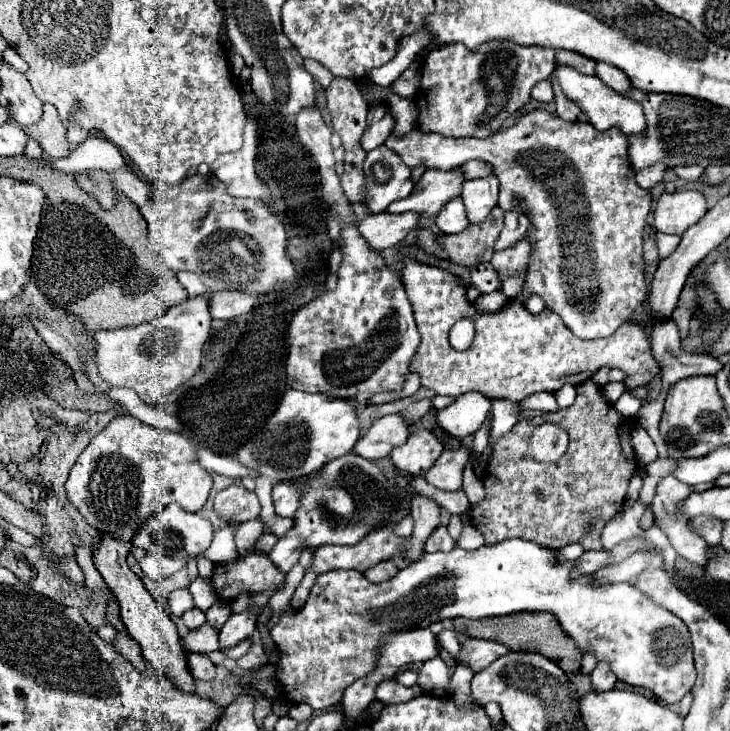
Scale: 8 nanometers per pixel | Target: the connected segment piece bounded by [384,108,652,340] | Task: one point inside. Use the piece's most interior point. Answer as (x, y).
(568, 173)

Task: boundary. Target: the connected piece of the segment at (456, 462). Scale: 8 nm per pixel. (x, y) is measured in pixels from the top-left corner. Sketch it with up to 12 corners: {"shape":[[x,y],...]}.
{"shape":[[444,450],[424,478],[446,492],[462,488],[470,450]]}

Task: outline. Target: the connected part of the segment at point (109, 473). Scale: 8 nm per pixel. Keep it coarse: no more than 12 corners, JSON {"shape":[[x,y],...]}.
{"shape":[[114,418],[78,456],[68,500],[130,542],[212,476],[178,432]]}

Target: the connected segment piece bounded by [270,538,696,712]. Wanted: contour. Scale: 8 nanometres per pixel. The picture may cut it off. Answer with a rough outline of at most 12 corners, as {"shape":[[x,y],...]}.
{"shape":[[520,540],[392,580],[316,576],[270,630],[290,704],[332,710],[398,630],[552,612],[618,680],[680,702],[686,624]]}

